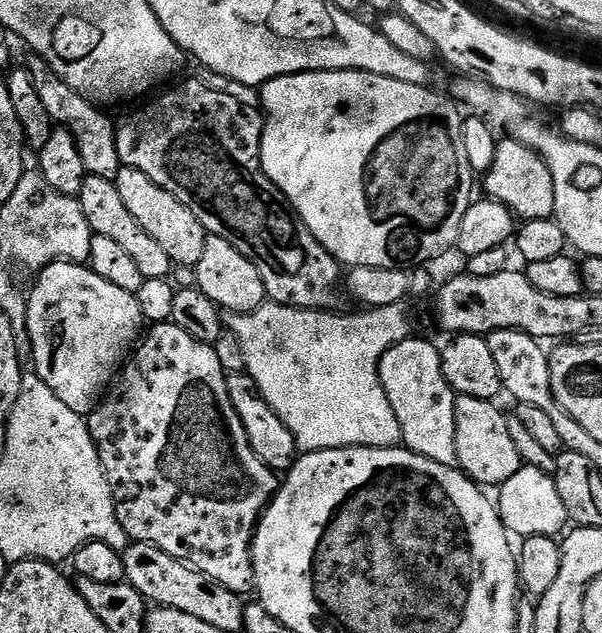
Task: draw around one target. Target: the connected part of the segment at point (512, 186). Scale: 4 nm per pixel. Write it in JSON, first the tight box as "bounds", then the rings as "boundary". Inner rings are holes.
{"bounds":[485,139,556,221],"boundary":[[[503,139],[498,145],[490,171],[485,173],[485,195],[508,206],[519,221],[549,220],[556,210],[556,186],[552,170],[539,152],[533,152],[519,140]]]}

